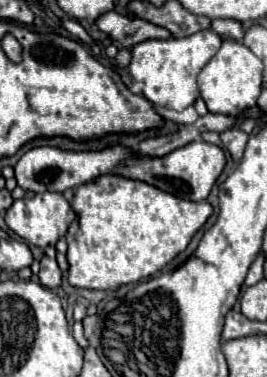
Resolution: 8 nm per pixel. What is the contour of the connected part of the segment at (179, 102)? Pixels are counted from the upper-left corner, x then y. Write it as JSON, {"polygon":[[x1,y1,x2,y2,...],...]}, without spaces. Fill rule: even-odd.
{"polygon":[[210,29,194,33,184,39,142,41,132,47,132,61,128,69,132,79,142,83,142,93,148,101,166,109,184,111,188,105,192,105,198,99,200,93,196,87,196,77,202,71,202,67,216,55,220,45,222,37]]}

